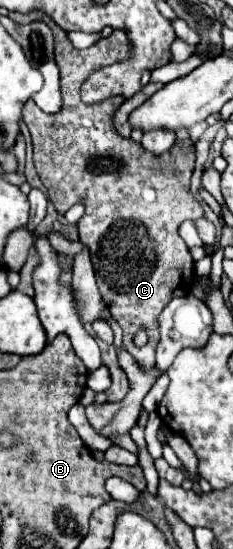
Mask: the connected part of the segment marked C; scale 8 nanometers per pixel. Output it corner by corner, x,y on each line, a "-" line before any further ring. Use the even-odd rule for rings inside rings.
55,26
53,38
55,38
55,62
61,72
61,94
63,94
63,108
57,114
45,114
41,112
35,102
25,102
23,108
23,120
31,132
33,138
33,160
37,174
43,182
43,186
49,190
49,200
55,204
57,210
67,210
75,202
85,202
85,214
77,222
79,240
89,246
93,268
97,274
97,286
101,290
103,300
109,304
109,310
117,324
123,328
123,344
125,350
143,366
151,368
155,364
155,346
157,346
157,316
161,310
173,300
173,296
185,296
195,286
195,262
189,254
187,244
179,236
179,226
189,218
195,220
199,238
205,246
211,246
216,241
217,232
213,223
203,216
203,208
191,194
191,176
195,170
195,144
189,138
187,128
177,130
177,138
173,148
165,152
165,156
149,156
145,148
141,148
139,142
131,138
123,138
113,124
115,110
125,102
123,96
111,96
99,104
87,106
79,98
79,90
83,80
107,66
115,64
119,60
125,60
131,54
129,38
125,32
115,30
109,38
99,40
87,50
75,50
67,38
67,34
-
139,330
145,330
149,336
149,344
145,348
137,348
133,344
133,338

